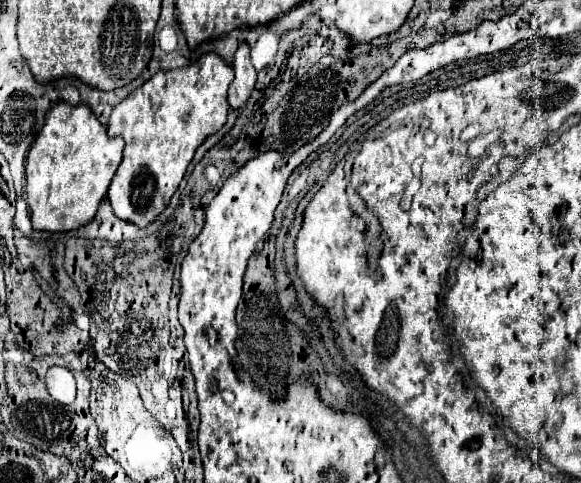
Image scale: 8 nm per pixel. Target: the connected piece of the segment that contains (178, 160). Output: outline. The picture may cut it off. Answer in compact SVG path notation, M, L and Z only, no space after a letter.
M206 53L194 65L174 71L156 71L144 85L140 85L114 107L108 121L108 135L120 135L126 141L124 159L108 189L108 201L112 203L116 217L132 221L138 227L146 227L164 211L184 177L186 167L194 157L194 151L208 135L216 133L226 123L226 91L232 79L232 67L218 53Z

